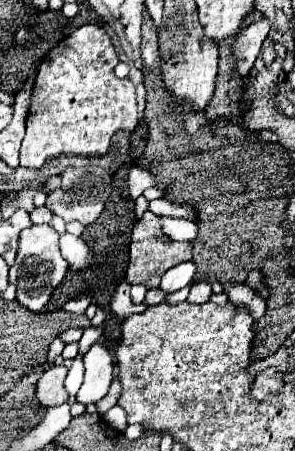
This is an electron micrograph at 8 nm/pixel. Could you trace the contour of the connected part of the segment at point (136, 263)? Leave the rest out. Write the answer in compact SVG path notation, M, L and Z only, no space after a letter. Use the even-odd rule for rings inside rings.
M146 211L144 217L134 225L132 229L132 237L130 237L130 259L128 259L128 271L126 271L126 279L134 285L134 283L142 283L148 289L158 287L160 285L160 277L174 265L192 259L192 242L170 241L164 233L162 233L162 225L160 225L160 217Z

